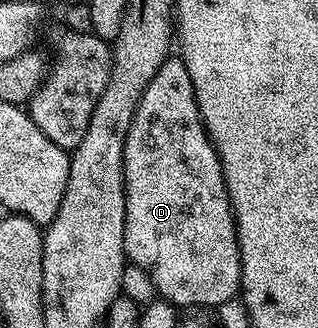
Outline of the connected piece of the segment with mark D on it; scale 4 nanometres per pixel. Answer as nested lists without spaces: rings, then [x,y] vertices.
[[[181,56],[167,57],[160,71],[152,75],[152,83],[148,83],[128,127],[122,174],[126,184],[126,260],[148,271],[157,296],[174,307],[217,307],[235,300],[240,293],[242,264],[238,258],[234,214],[230,212],[230,196],[226,193],[226,180],[218,164],[218,155],[202,126],[188,67],[184,67]]]

